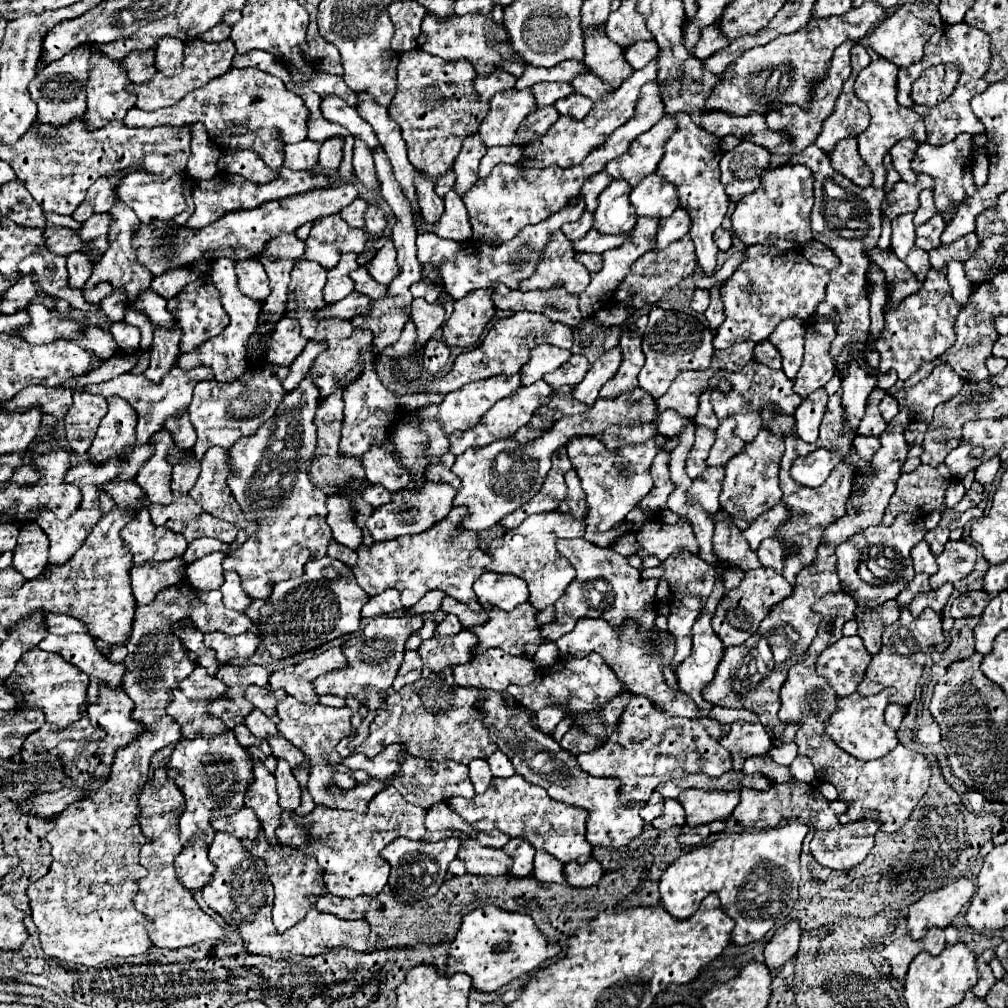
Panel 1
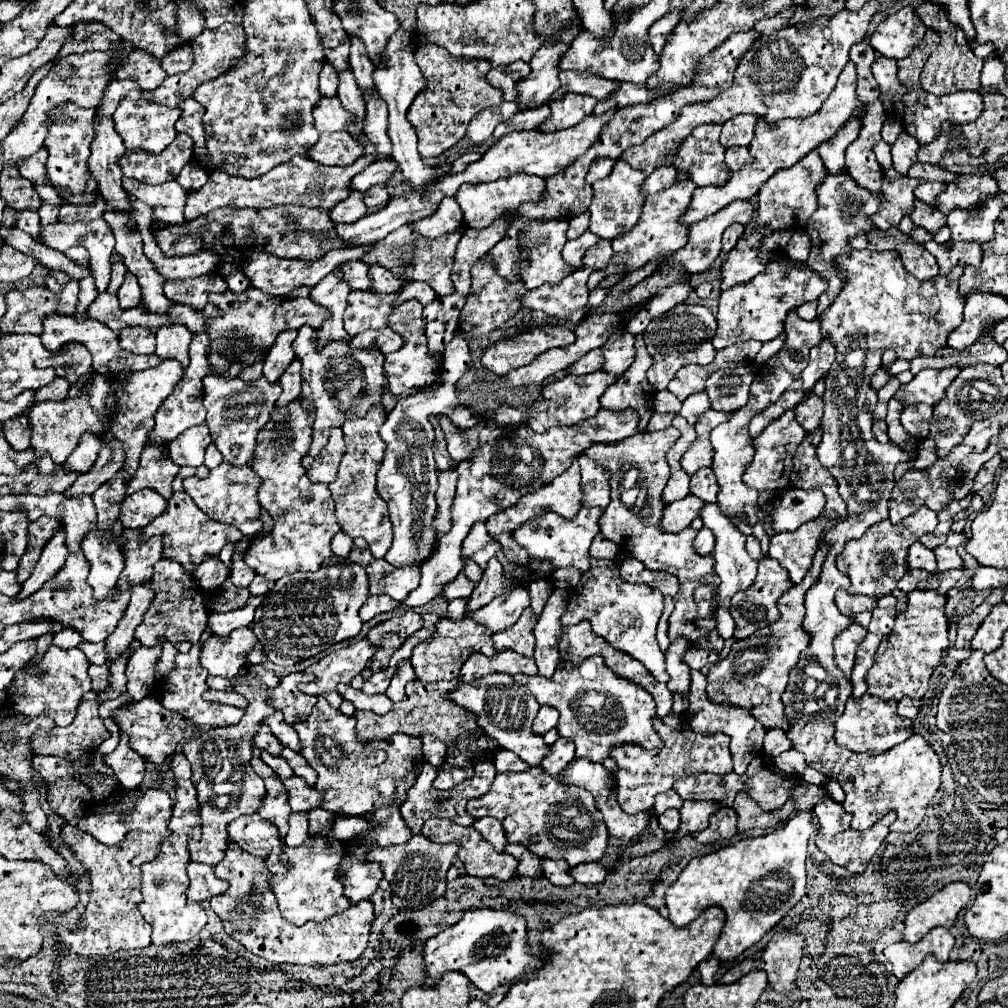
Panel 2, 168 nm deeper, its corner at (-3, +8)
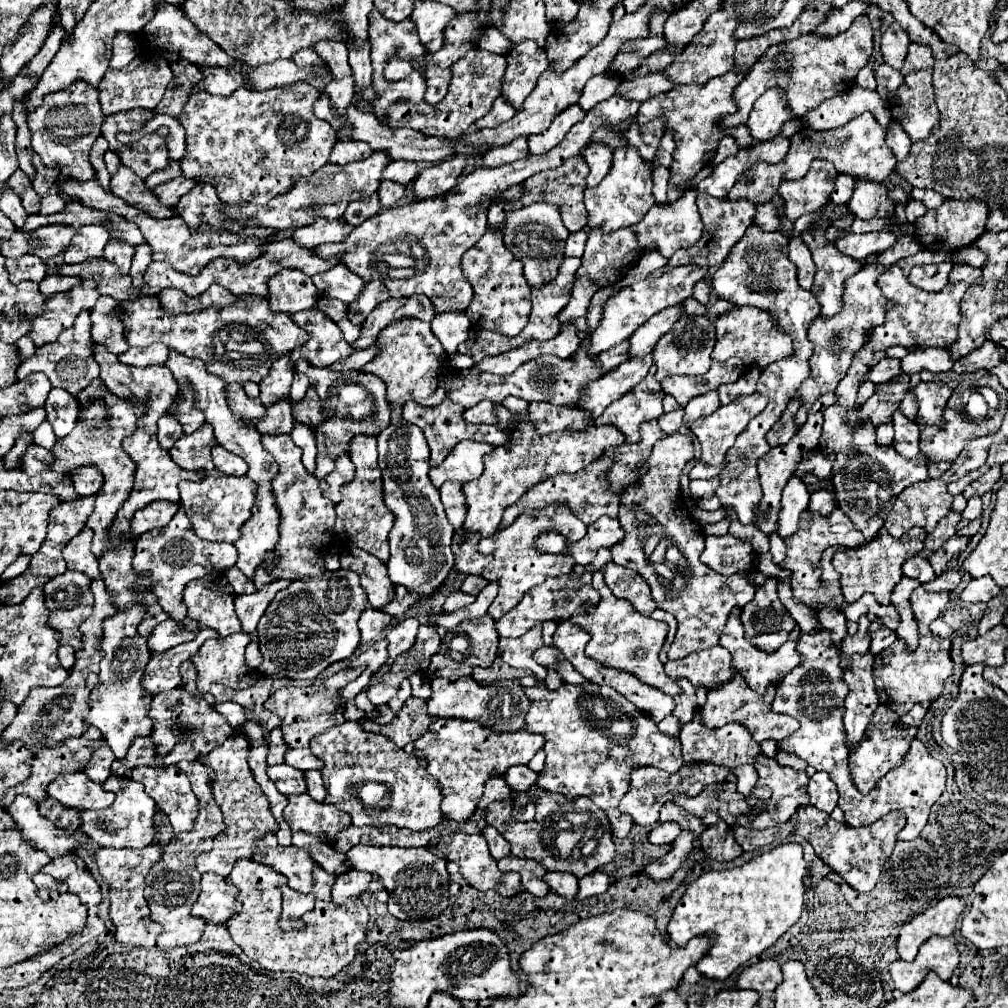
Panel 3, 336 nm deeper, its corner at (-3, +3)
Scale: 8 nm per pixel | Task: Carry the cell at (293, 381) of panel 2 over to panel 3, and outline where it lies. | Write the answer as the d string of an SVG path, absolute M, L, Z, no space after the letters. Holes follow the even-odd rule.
M280 401L276 405L266 407L264 415L254 421L258 433L262 435L280 435L280 433L292 433L294 421L290 413L290 401Z

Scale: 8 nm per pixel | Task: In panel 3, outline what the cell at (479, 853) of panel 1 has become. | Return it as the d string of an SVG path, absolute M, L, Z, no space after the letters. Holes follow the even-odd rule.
M452 833L446 837L438 837L438 841L432 845L436 849L436 853L440 857L444 857L446 861L454 861L460 865L460 875L468 881L468 885L472 885L478 891L488 891L494 889L498 891L502 897L514 897L520 893L520 875L518 873L500 873L496 861L492 859L492 855L488 853L488 845L482 837L482 833Z

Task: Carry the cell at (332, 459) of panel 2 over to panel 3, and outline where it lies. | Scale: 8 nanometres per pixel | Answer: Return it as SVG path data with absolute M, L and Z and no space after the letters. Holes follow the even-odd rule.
M344 455L340 457L340 461L336 461L336 469L326 477L328 491L324 495L332 499L334 503L340 503L340 489L342 485L350 483L352 479L354 479L354 463L350 461L348 455Z

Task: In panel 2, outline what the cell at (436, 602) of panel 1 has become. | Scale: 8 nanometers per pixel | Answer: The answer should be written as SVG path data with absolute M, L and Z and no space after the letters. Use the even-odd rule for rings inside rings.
M460 572L452 582L442 586L442 598L446 602L452 602L456 598L468 598L474 590L474 584L464 576L464 572Z

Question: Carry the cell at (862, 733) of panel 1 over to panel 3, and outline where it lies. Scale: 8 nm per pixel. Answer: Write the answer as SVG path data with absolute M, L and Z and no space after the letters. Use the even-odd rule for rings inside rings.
M880 705L872 717L872 725L868 725L868 733L864 733L864 741L860 743L860 749L856 749L856 753L850 751L850 773L854 777L854 783L858 785L858 789L862 793L870 793L878 779L882 779L890 769L902 765L904 755L910 749L910 743L916 737L916 727L908 727L900 723L900 717L896 713L892 713L892 709L888 709L886 705Z

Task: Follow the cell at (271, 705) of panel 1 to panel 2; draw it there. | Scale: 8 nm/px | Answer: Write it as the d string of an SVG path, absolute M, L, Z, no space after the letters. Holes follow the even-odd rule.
M288 674L280 680L280 684L270 692L272 706L284 714L284 720L288 724L296 720L304 720L312 706L316 704L316 696L308 696L298 690L300 682L308 682L312 676L306 674Z

